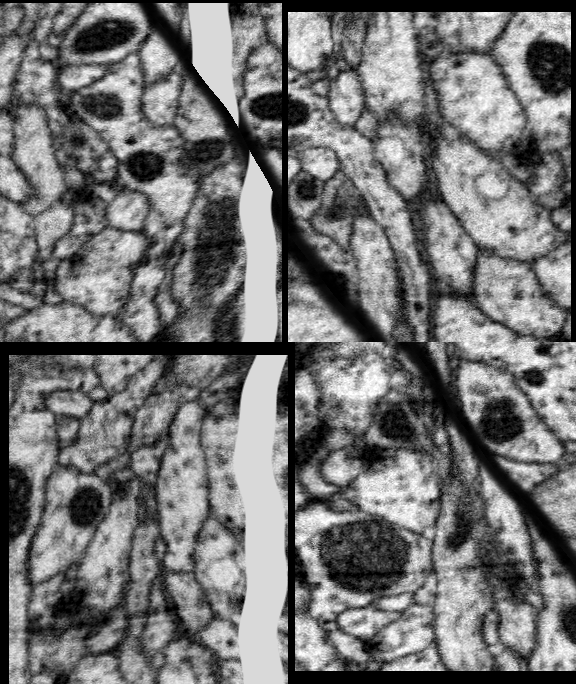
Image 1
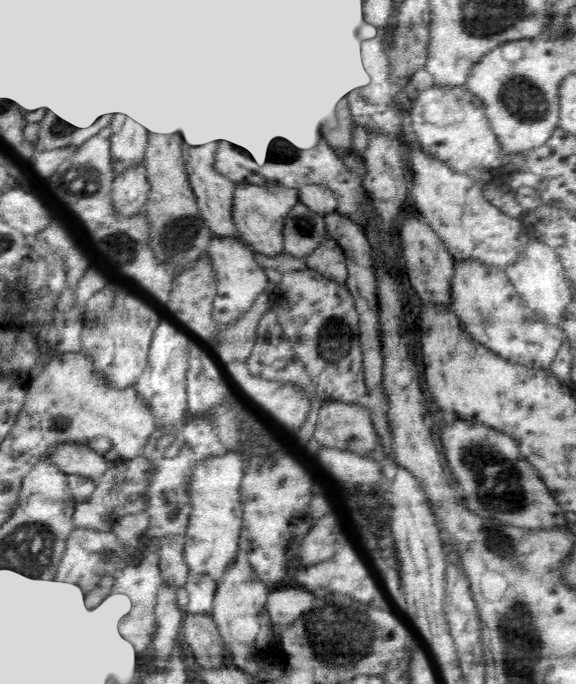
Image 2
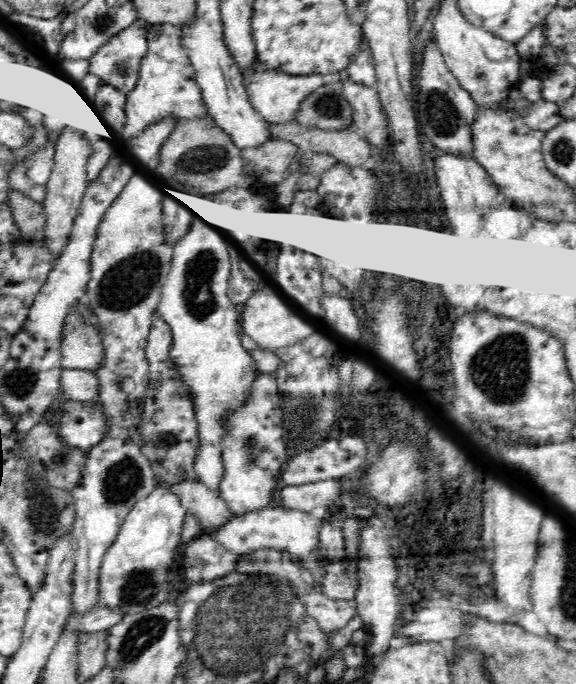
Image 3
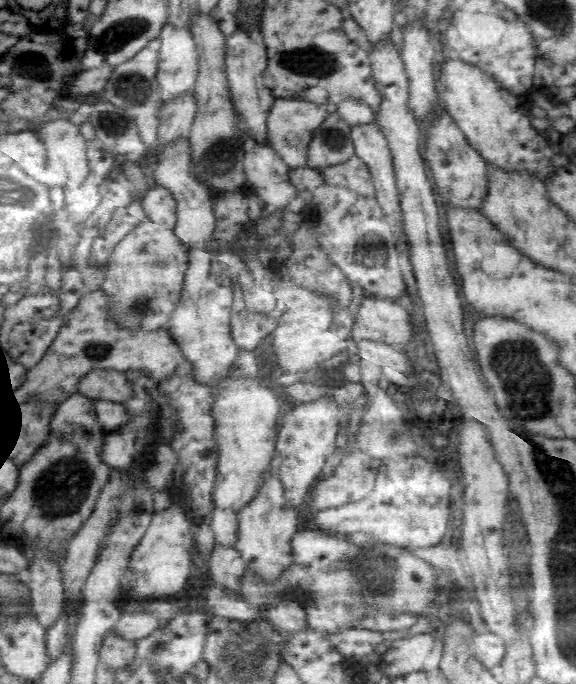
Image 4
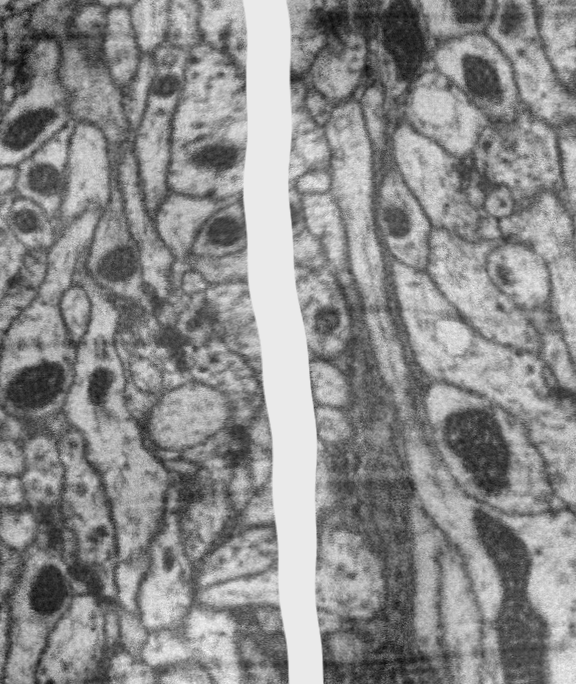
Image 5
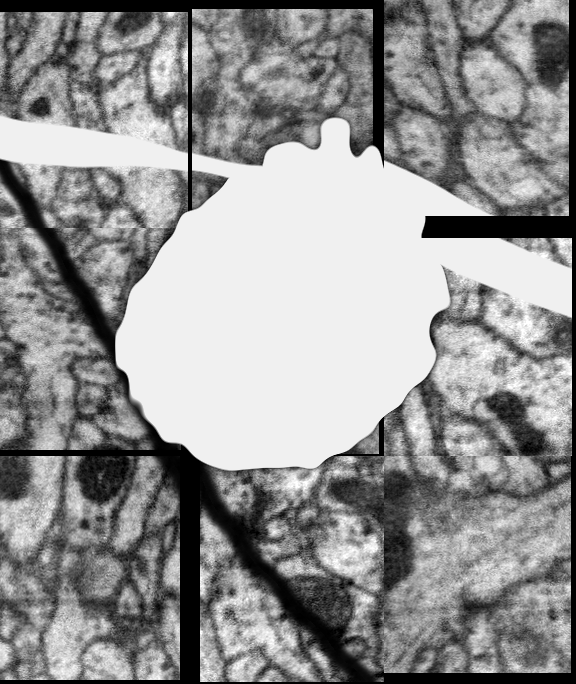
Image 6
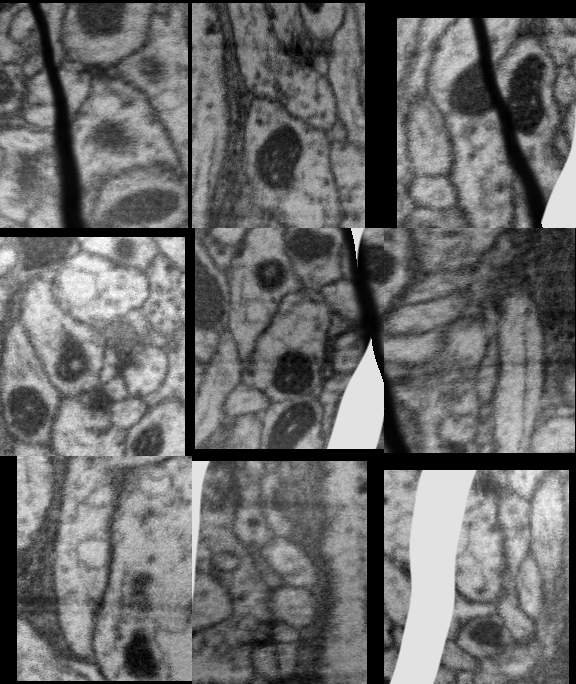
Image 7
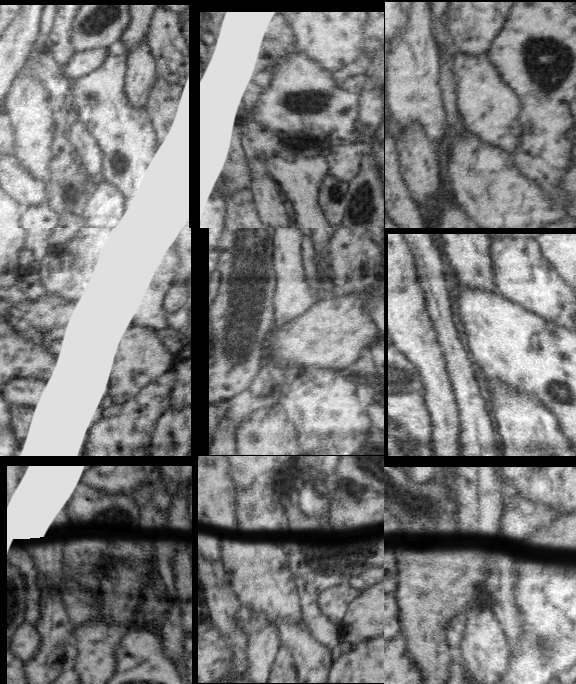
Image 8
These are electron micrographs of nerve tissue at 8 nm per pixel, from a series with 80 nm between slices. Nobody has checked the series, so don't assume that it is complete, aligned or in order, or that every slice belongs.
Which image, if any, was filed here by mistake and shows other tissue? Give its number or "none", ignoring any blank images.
none

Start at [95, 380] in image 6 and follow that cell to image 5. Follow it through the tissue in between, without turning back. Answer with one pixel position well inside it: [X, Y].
[2, 457]

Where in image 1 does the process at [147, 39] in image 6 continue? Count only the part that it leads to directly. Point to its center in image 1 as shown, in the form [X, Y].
[116, 24]

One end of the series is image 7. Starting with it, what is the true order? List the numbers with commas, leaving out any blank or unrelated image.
7, 3, 5, 4, 2, 1, 8, 6

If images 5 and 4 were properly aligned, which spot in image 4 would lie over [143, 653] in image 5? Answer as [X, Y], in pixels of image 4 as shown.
[235, 576]

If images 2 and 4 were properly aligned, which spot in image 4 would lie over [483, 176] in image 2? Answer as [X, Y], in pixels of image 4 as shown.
[523, 98]

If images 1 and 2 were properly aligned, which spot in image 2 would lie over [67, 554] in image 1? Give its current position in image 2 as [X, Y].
[92, 593]

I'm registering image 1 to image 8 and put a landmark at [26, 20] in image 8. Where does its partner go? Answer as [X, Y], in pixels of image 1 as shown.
[26, 29]

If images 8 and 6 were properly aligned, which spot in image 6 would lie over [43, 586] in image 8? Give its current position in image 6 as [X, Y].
[15, 601]

